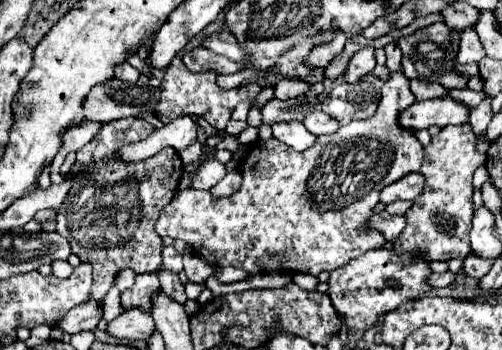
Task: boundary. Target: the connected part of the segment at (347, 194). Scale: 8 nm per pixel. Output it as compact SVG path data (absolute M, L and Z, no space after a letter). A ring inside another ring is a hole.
M403 71L389 73L389 81L385 81L385 85L383 85L383 97L381 97L379 107L377 107L377 113L375 113L373 117L369 117L369 119L365 119L365 121L351 121L349 125L341 127L341 129L339 129L337 133L333 133L333 135L319 135L317 141L315 141L315 145L309 147L309 149L305 149L305 151L301 151L301 153L289 149L287 145L281 145L281 141L277 141L275 137L271 137L271 139L267 139L267 141L257 141L255 145L251 145L251 147L247 149L247 155L243 157L245 165L241 165L241 169L239 169L239 173L241 173L241 177L243 177L243 183L241 183L241 187L239 187L237 193L233 193L233 195L229 195L229 197L213 197L209 191L195 191L195 189L183 189L183 191L179 191L179 193L173 197L173 201L169 201L169 205L165 205L165 209L161 211L161 217L159 217L159 221L157 221L157 233L159 233L161 237L183 239L185 243L189 243L189 245L195 249L197 255L201 255L205 261L209 261L209 263L211 263L213 267L217 267L217 269L223 269L223 267L241 267L241 269L245 269L245 271L249 271L249 273L253 273L253 275L255 275L255 273L263 273L263 271L287 271L287 273L295 273L295 271L297 271L297 273L319 275L321 271L333 271L333 269L345 265L347 261L363 255L365 251L381 249L381 247L385 245L385 239L381 237L381 233L377 233L377 231L365 231L365 229L363 229L363 227L367 225L369 217L373 215L373 207L379 203L379 193L381 193L383 187L399 181L401 177L405 177L405 175L409 175L409 173L415 173L415 171L421 167L421 163L423 163L423 147L419 145L415 133L403 131L401 125L397 123L399 113L401 113L403 109L407 109L409 105L413 105L413 103L415 103L415 97L413 97L413 93L411 93L411 89L409 89L409 79L405 77L405 73L403 73ZM325 189L331 189L331 209L329 209L329 203L323 203L323 199L321 199L321 197L325 195L325 193L323 193Z

